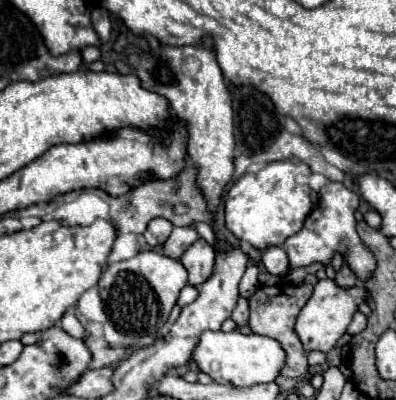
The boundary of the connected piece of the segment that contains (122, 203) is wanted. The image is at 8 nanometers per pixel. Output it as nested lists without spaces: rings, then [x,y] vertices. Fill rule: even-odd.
[[[188,162],[186,168],[172,180],[152,180],[152,182],[144,182],[140,184],[138,188],[132,188],[128,194],[124,196],[118,196],[118,198],[112,198],[108,196],[106,192],[102,190],[96,190],[100,194],[100,198],[110,206],[110,224],[116,228],[118,234],[126,234],[126,232],[132,232],[132,234],[142,234],[148,226],[150,220],[154,218],[166,218],[170,220],[174,226],[194,226],[196,222],[208,222],[220,236],[224,236],[224,226],[222,226],[222,218],[220,214],[210,214],[208,206],[206,206],[206,200],[202,198],[198,186],[196,186],[196,176],[198,176],[198,168],[194,166],[194,162]],[[178,202],[186,202],[190,206],[190,212],[182,214],[182,216],[176,216],[172,212],[170,206],[178,204]]]

